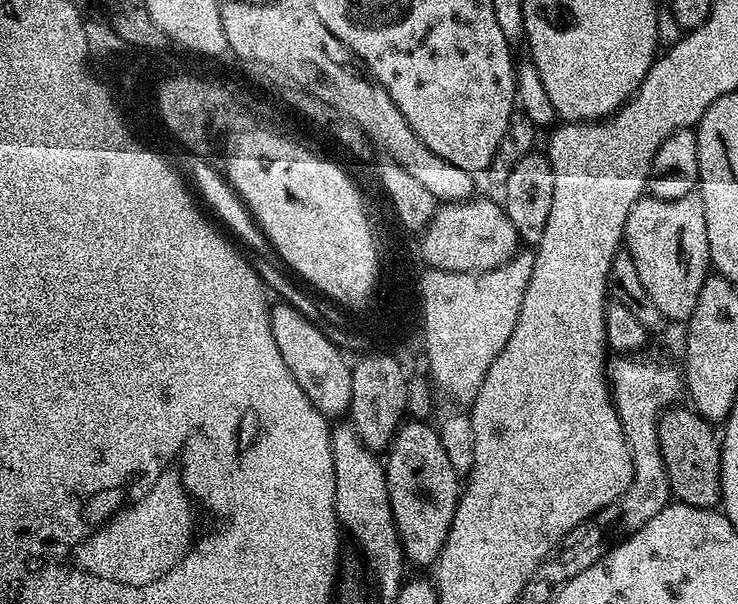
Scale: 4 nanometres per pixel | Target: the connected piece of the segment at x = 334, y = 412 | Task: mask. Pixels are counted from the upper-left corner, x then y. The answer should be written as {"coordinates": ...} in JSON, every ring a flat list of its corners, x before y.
{"coordinates":[[273,303,270,308,272,333,274,342,278,342,278,354,282,354,282,362,286,362,290,374,294,374,294,382,298,382,298,386,302,386,302,394,306,394,306,398,310,398,310,402,314,402,314,406,324,417,333,418,332,416,340,416,343,412,345,415,352,406,352,364,344,361,345,353,333,345,326,334,318,326,308,321,298,309,289,303,277,303]]}

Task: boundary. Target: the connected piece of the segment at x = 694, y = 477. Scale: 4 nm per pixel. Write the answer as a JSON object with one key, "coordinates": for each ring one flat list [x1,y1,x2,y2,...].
{"coordinates":[[673,406,660,417,658,446,666,466,672,496,681,504,699,508,716,508,721,503,722,474,720,473,721,437,711,423,691,407]]}

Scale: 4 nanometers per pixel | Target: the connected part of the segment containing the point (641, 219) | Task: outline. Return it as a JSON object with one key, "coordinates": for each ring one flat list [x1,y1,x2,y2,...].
{"coordinates":[[647,194,640,197,626,218,623,243,650,294,650,302,662,310,665,321,687,322,698,306,698,290,710,275,706,214,699,195,663,200]]}

